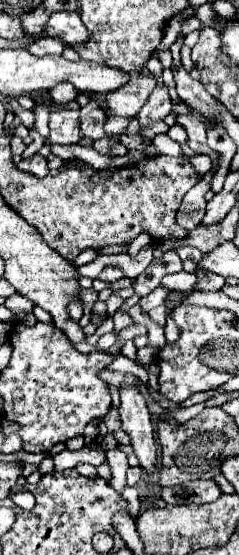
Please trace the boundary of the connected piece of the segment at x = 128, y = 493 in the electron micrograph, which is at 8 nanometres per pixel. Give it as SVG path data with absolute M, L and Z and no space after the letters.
M125 486L121 496L129 502L129 514L135 520L139 516L139 494L137 494L137 488L135 486Z

